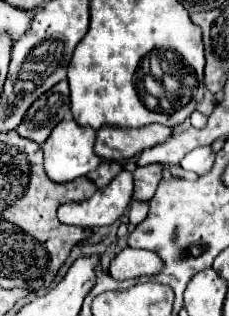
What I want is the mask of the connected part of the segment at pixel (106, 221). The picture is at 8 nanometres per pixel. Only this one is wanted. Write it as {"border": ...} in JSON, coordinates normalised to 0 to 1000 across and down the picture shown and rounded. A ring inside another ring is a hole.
{"border":[[[528,541],[467,592],[424,598],[397,630],[258,655],[258,699],[336,718],[441,718],[502,706],[555,661],[581,617],[581,554]]]}

